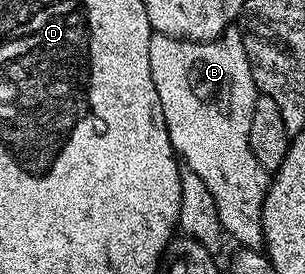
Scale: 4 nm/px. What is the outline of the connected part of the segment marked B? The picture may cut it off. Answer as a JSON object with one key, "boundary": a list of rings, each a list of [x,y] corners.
{"boundary":[[[238,25],[227,27],[219,38],[209,42],[187,42],[182,38],[170,38],[168,34],[152,33],[149,40],[149,68],[153,72],[153,84],[157,84],[157,96],[161,96],[161,112],[165,112],[165,128],[169,128],[169,140],[186,169],[197,172],[205,180],[213,200],[217,204],[217,216],[221,220],[226,237],[243,248],[263,246],[263,205],[269,185],[269,172],[257,164],[250,144],[250,124],[257,91],[249,60],[245,56],[243,33]]]}

